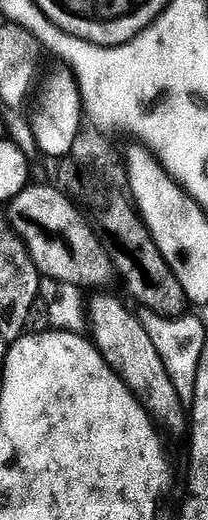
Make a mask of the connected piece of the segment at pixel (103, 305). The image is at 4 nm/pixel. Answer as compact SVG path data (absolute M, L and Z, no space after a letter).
M107 293L98 294L101 296L87 307L91 333L93 331L92 342L110 367L124 379L130 391L141 400L141 406L162 428L165 426L169 431L183 430L185 423L187 427L187 407L181 402L177 387L163 365L163 357L159 357L159 349L155 349L155 341L151 341L147 329L136 314L132 315L115 296L103 294Z

